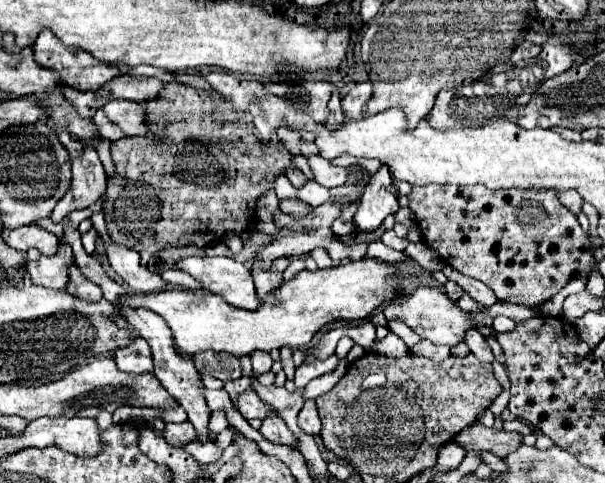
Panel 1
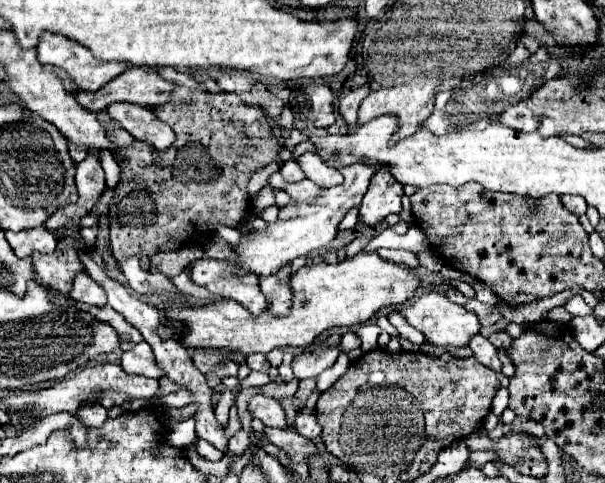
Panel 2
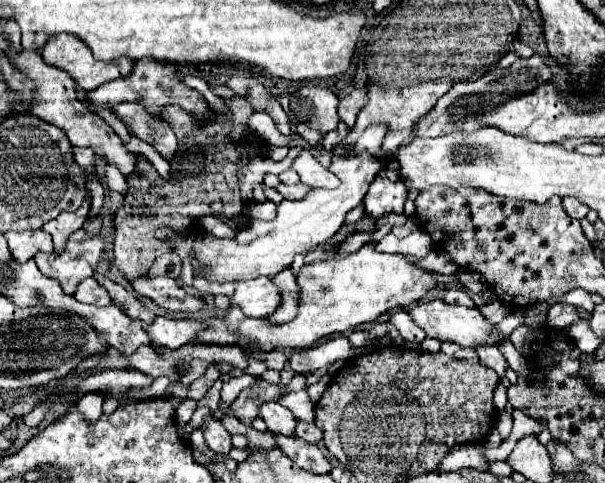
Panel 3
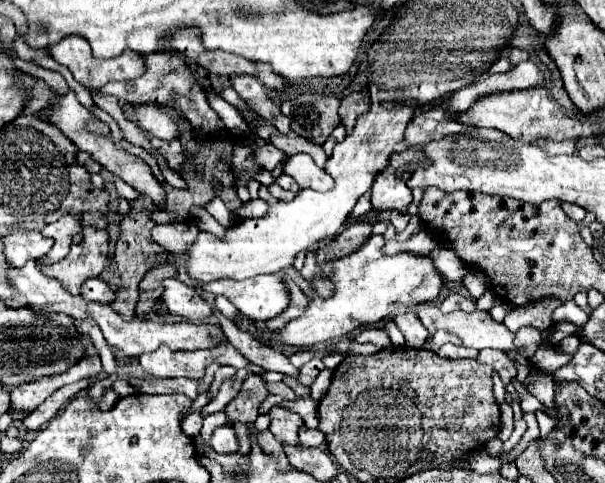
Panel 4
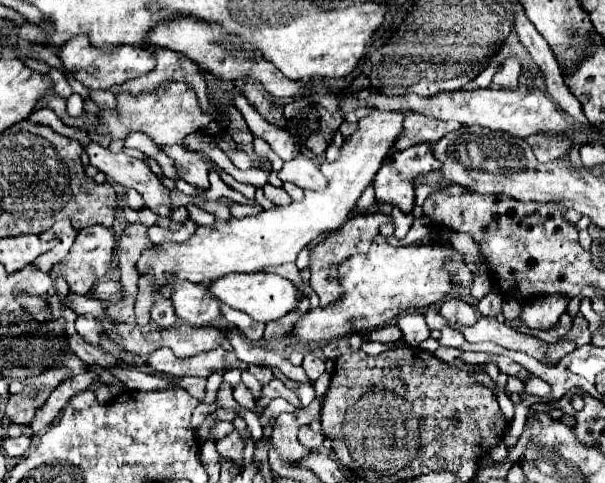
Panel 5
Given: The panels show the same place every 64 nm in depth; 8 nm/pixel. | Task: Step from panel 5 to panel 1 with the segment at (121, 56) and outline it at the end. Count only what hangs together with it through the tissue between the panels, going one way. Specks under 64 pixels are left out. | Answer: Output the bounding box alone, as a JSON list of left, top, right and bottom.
[34,30,120,90]

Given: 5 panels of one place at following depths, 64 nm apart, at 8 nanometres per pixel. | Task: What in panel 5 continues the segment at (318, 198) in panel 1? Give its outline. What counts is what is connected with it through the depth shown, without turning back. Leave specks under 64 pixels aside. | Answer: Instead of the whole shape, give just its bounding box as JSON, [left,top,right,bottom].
[262,184,290,206]

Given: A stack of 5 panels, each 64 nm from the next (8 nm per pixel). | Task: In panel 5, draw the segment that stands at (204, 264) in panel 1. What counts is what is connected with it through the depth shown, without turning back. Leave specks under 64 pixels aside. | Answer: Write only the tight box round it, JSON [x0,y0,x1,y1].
[210,272,304,322]

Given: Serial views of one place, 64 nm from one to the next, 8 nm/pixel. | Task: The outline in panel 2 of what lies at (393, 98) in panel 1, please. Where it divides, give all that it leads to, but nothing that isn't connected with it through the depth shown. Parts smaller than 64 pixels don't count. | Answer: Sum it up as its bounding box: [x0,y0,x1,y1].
[358,80,438,144]

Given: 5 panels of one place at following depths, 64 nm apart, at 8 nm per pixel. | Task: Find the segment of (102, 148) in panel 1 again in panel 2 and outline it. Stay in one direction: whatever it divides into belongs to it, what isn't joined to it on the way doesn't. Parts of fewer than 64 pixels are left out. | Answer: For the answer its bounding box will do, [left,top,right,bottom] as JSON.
[100,152,120,188]

